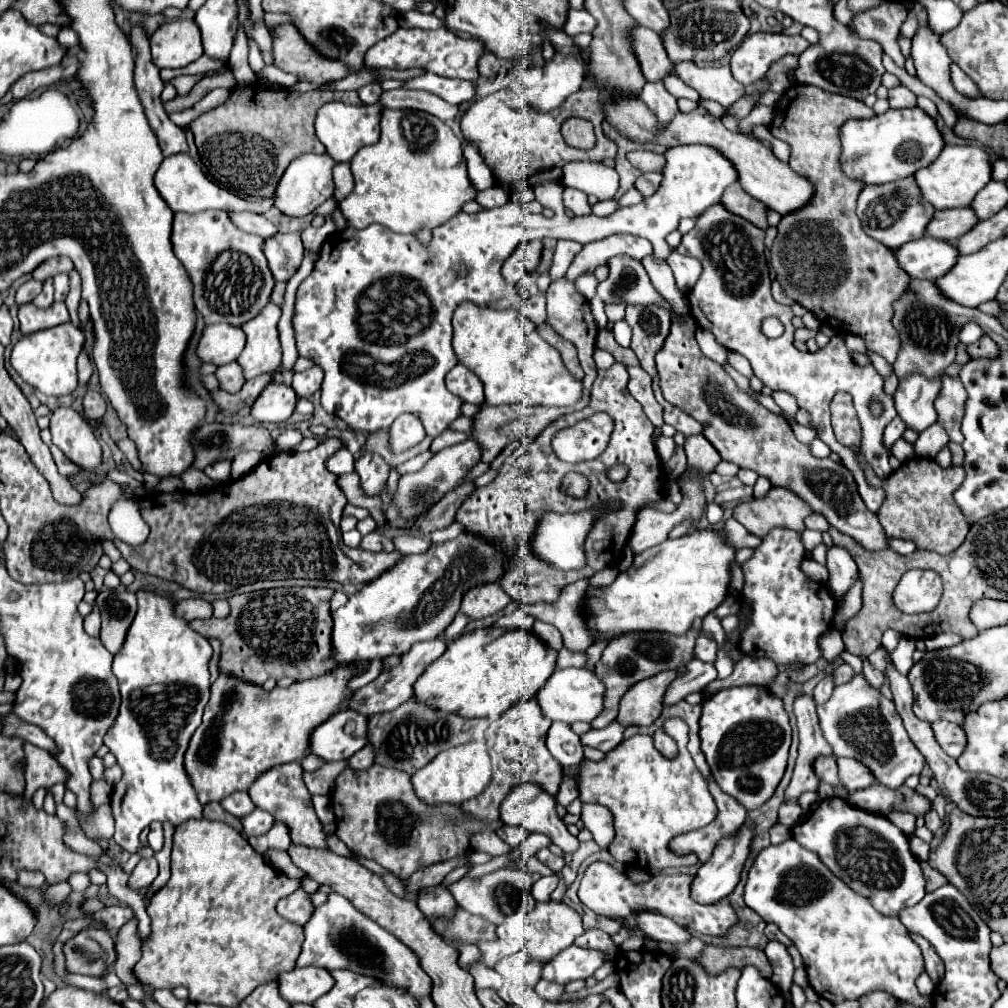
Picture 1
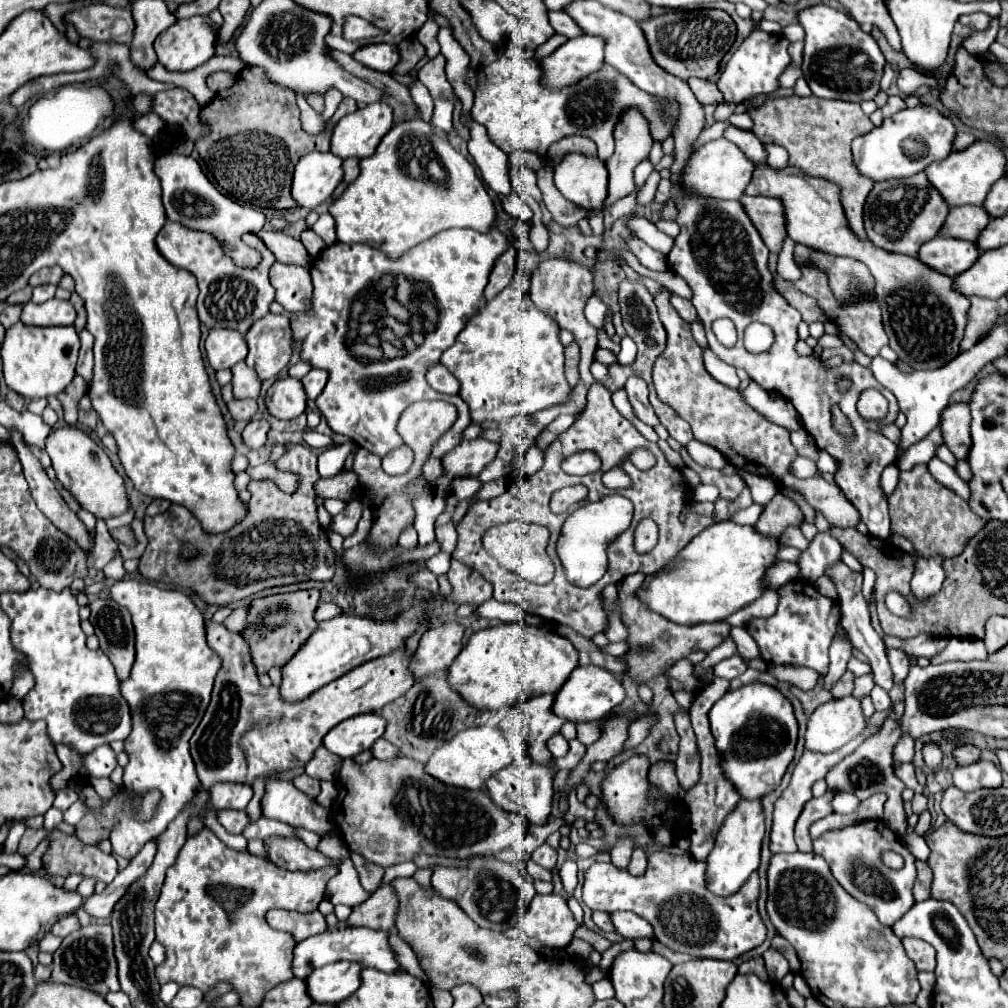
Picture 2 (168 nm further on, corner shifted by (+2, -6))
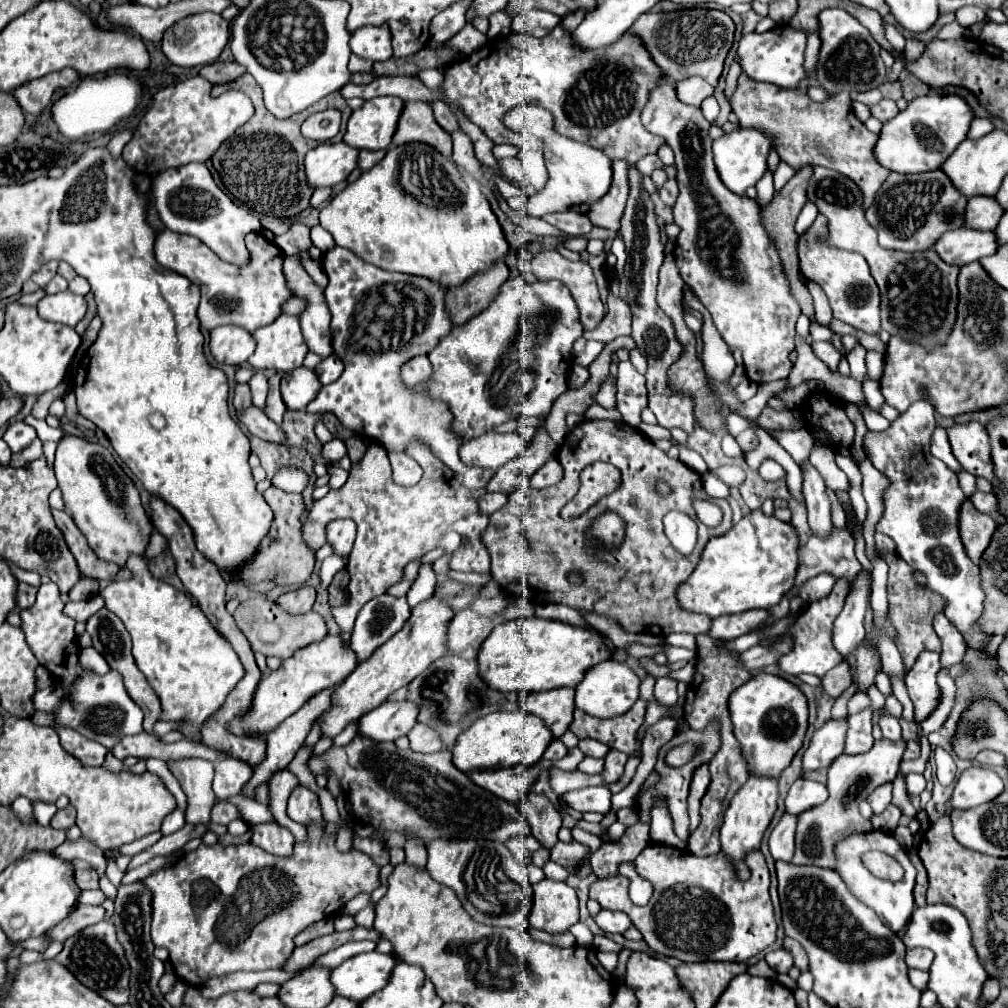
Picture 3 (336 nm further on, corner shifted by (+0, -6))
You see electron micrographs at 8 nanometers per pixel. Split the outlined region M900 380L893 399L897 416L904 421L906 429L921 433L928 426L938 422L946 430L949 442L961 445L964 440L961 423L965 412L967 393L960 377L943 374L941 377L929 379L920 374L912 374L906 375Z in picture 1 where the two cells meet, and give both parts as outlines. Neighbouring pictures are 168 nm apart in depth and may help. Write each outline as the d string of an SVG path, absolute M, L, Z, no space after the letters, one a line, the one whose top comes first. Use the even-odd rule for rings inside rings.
M920 374L906 375L900 379L898 389L893 399L895 402L897 416L899 416L906 425L906 429L921 433L928 426L937 422L937 413L934 408L934 402L941 389L941 377L929 379Z
M941 376L941 389L935 399L934 408L937 413L937 422L944 427L949 436L949 442L962 444L964 435L961 432L961 423L965 412L967 399L966 389L959 376Z

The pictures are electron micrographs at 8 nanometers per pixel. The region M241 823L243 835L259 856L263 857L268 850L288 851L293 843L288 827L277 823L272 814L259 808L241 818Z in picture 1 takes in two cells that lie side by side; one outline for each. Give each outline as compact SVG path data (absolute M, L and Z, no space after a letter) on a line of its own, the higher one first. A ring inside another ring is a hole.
M256 808L251 814L245 815L245 818L241 818L241 823L243 835L247 839L250 839L250 837L266 835L266 832L271 831L276 821L272 814Z
M275 823L271 831L266 832L266 835L250 837L248 839L250 846L259 856L264 856L268 850L288 851L292 845L292 840L288 827L281 823Z

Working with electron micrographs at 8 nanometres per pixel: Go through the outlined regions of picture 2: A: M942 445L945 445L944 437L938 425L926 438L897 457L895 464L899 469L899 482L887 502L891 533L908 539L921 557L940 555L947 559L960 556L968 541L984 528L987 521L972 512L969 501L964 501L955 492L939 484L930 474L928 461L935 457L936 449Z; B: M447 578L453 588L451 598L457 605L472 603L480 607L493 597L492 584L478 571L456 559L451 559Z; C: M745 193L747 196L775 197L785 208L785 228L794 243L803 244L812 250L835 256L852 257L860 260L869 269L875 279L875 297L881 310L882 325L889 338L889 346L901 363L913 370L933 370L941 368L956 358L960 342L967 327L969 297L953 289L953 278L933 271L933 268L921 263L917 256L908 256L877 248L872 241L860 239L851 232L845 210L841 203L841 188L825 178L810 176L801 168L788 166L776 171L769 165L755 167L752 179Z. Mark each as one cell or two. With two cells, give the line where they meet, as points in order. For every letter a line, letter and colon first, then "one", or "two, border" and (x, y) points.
A: two, border (926, 465), (918, 463), (907, 470), (899, 471)
B: one
C: one

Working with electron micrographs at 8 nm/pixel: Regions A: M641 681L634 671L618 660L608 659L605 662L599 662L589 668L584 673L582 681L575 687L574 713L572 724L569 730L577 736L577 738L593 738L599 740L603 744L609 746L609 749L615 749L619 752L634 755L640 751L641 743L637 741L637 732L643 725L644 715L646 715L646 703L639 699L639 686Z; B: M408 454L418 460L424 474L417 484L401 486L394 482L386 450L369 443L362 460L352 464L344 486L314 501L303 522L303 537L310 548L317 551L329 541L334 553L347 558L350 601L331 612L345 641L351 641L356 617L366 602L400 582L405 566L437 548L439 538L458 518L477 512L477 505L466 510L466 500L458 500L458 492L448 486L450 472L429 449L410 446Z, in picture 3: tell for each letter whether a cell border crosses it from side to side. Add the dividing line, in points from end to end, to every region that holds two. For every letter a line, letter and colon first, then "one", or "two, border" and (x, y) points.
A: two, border (638, 698), (623, 713), (607, 718), (596, 717), (587, 714), (583, 710), (575, 709)
B: two, border (327, 540), (324, 528), (333, 519), (350, 518), (356, 524), (356, 532), (348, 557)

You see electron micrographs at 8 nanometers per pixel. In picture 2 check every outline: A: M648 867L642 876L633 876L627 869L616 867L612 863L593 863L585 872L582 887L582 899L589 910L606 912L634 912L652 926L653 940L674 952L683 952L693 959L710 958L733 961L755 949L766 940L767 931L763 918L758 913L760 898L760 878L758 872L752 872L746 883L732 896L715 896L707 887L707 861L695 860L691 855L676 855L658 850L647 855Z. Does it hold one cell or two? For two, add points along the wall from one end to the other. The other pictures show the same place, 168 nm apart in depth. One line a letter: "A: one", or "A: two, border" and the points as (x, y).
A: one

